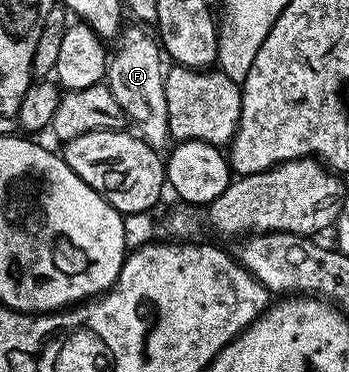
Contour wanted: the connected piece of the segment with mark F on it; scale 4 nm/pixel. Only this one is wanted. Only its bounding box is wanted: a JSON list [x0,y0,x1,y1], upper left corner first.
[105,26,171,149]

